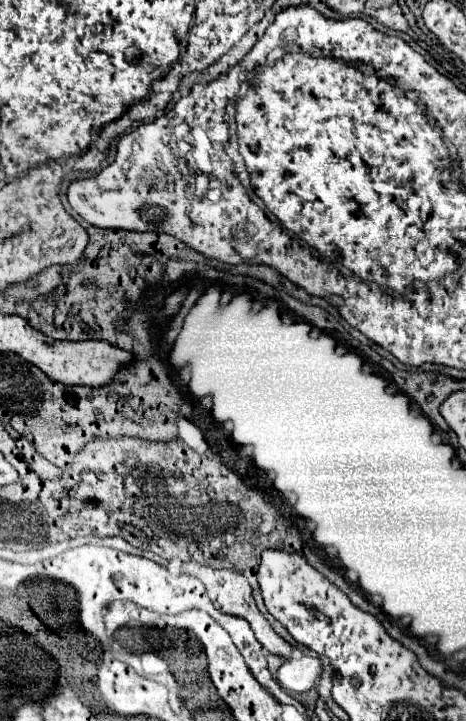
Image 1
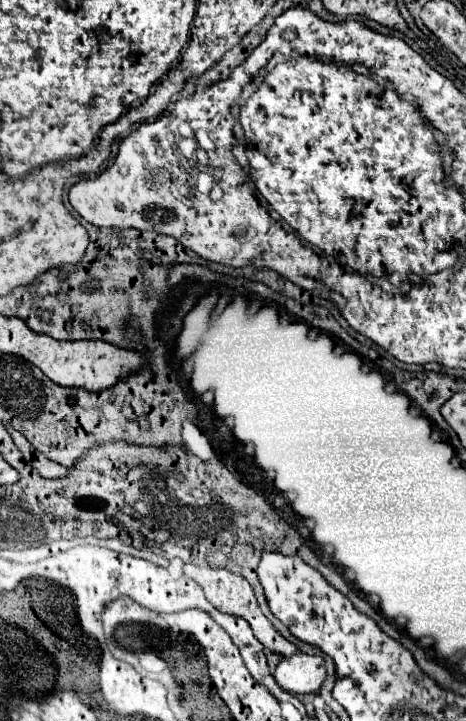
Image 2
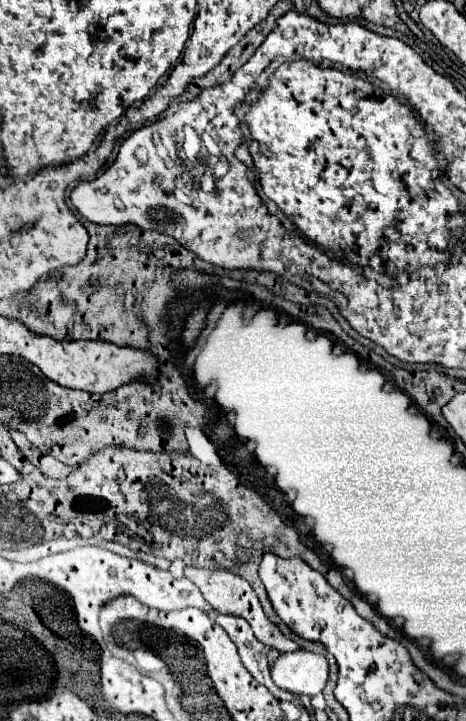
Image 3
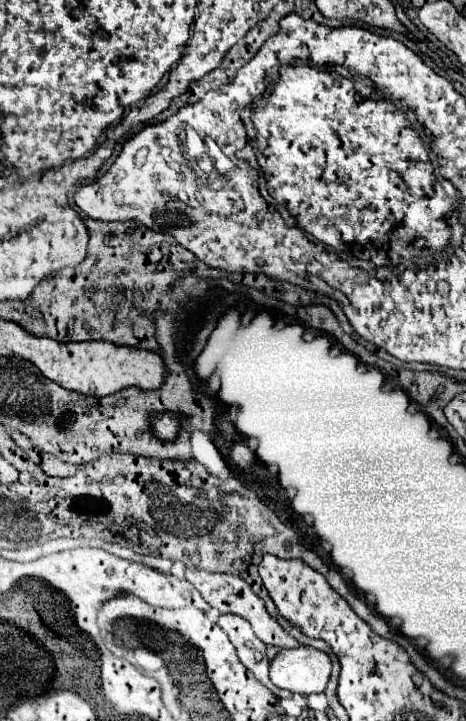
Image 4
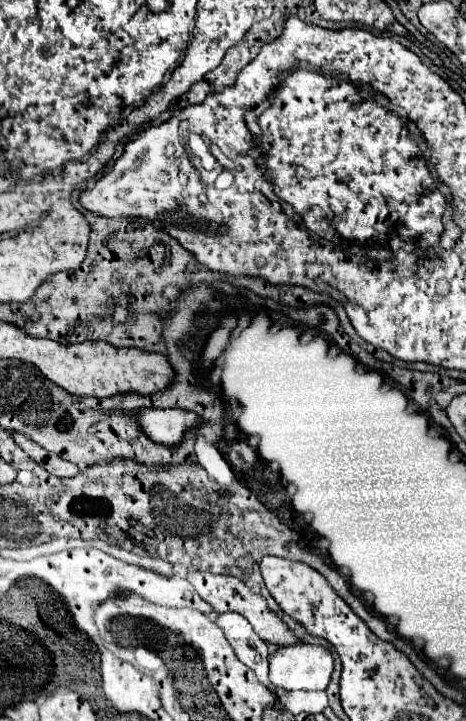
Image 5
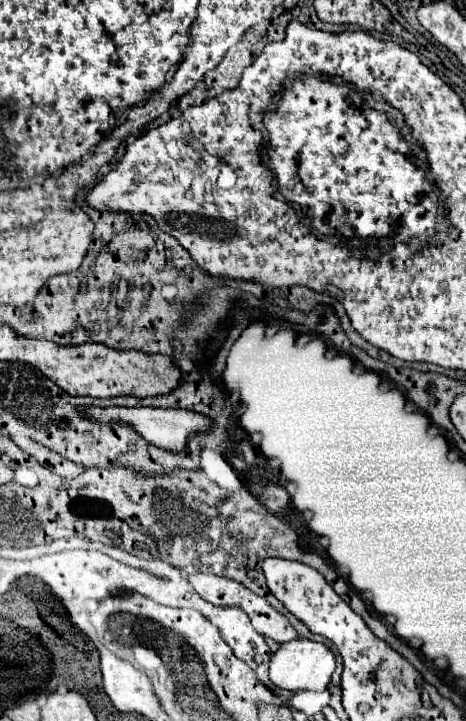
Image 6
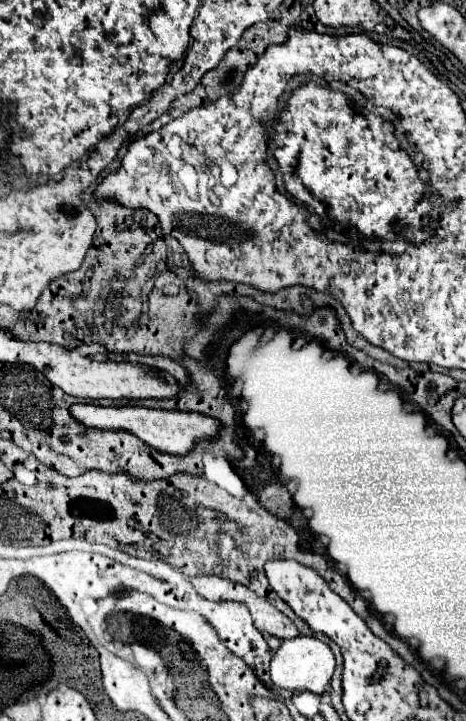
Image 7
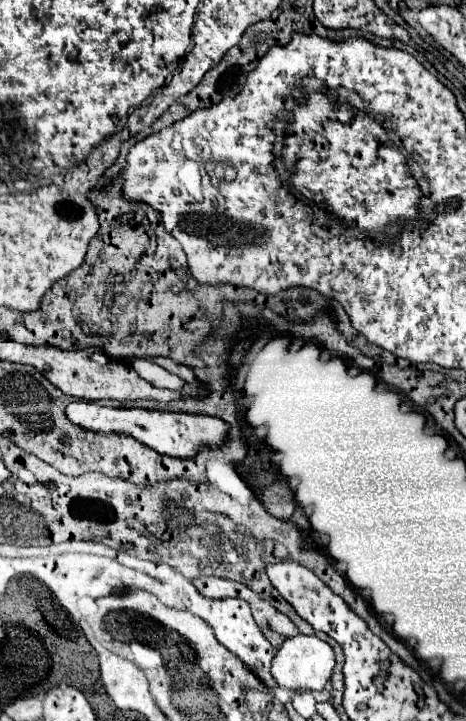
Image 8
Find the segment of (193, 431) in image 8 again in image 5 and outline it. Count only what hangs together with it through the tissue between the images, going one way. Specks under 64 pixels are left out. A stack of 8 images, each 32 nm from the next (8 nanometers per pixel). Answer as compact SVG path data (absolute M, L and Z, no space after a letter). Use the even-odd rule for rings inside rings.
M142 410L142 430L148 434L150 440L164 444L164 446L176 446L182 440L182 434L192 428L198 422L198 416L194 412L186 410Z

